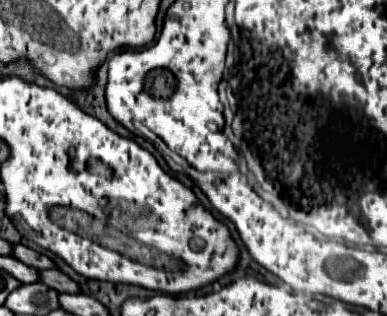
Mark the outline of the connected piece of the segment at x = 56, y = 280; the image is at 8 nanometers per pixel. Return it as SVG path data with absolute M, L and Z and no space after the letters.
M43 270L41 282L45 282L49 288L55 288L57 292L67 292L67 294L79 294L81 292L79 284L73 282L67 274L63 274L59 270Z

